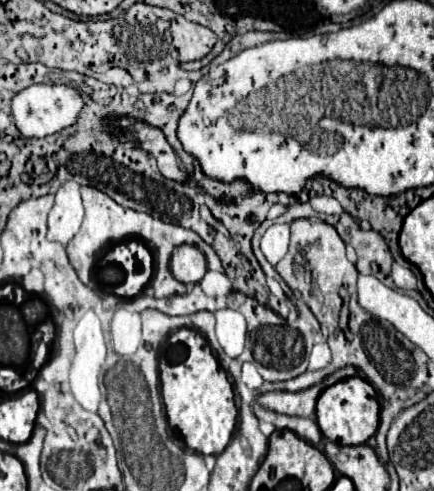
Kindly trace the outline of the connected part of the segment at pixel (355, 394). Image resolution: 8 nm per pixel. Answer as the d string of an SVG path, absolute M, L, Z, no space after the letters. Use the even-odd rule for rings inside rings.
M347 377L327 387L317 401L317 423L321 433L337 445L361 445L375 435L379 425L379 401L369 381L361 377Z

